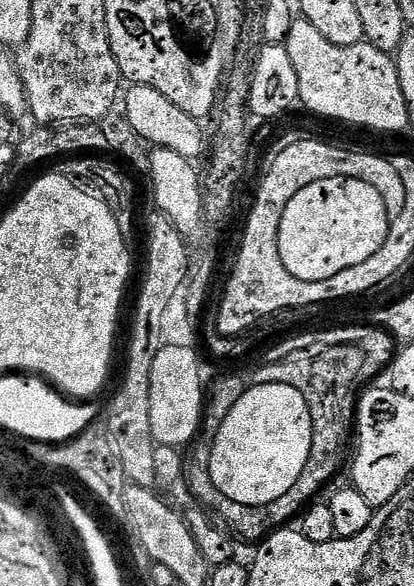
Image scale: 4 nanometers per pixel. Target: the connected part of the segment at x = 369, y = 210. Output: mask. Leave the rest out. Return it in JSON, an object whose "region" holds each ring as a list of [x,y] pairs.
{"region":[[[325,176],[314,184],[306,184],[306,188],[302,188],[302,192],[286,204],[286,212],[282,212],[282,224],[278,228],[278,256],[282,256],[286,272],[290,272],[290,276],[298,276],[301,284],[328,280],[346,268],[370,260],[370,256],[386,244],[389,225],[390,211],[386,204],[382,204],[382,196],[378,196],[377,190],[370,184],[353,178]]]}

